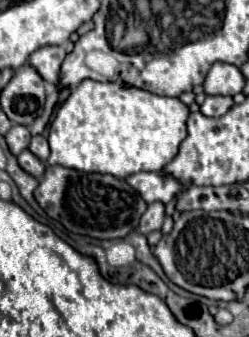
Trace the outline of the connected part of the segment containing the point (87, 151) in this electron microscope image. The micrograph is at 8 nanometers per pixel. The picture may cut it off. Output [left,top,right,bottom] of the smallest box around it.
[50,79,188,179]

